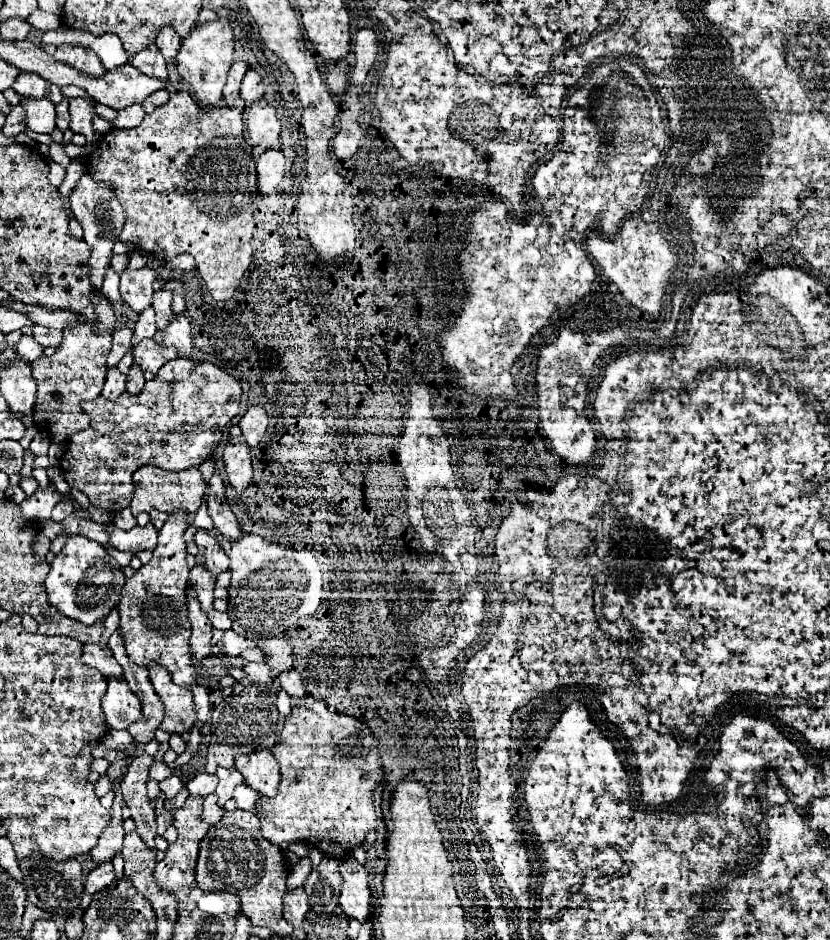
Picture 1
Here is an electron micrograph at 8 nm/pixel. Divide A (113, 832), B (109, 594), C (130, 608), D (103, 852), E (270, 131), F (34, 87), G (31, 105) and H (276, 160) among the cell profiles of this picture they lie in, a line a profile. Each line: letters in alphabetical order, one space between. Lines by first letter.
A D
B
C
E
F
G
H

